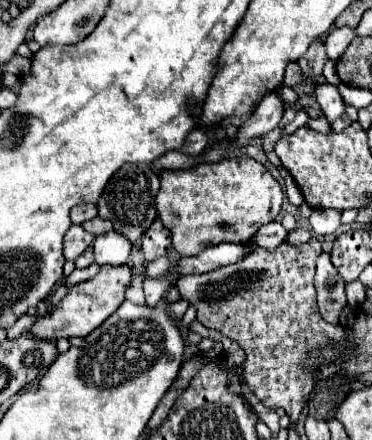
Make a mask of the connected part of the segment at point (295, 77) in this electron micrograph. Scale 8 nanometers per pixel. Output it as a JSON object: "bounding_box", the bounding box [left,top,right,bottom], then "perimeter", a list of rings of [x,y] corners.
{"bounding_box":[284,62,304,88],"perimeter":[[[292,62],[292,64],[286,68],[284,84],[286,84],[286,86],[290,86],[290,88],[294,88],[294,86],[302,84],[302,80],[304,80],[304,74],[302,74],[302,70],[300,70],[298,62]]]}

